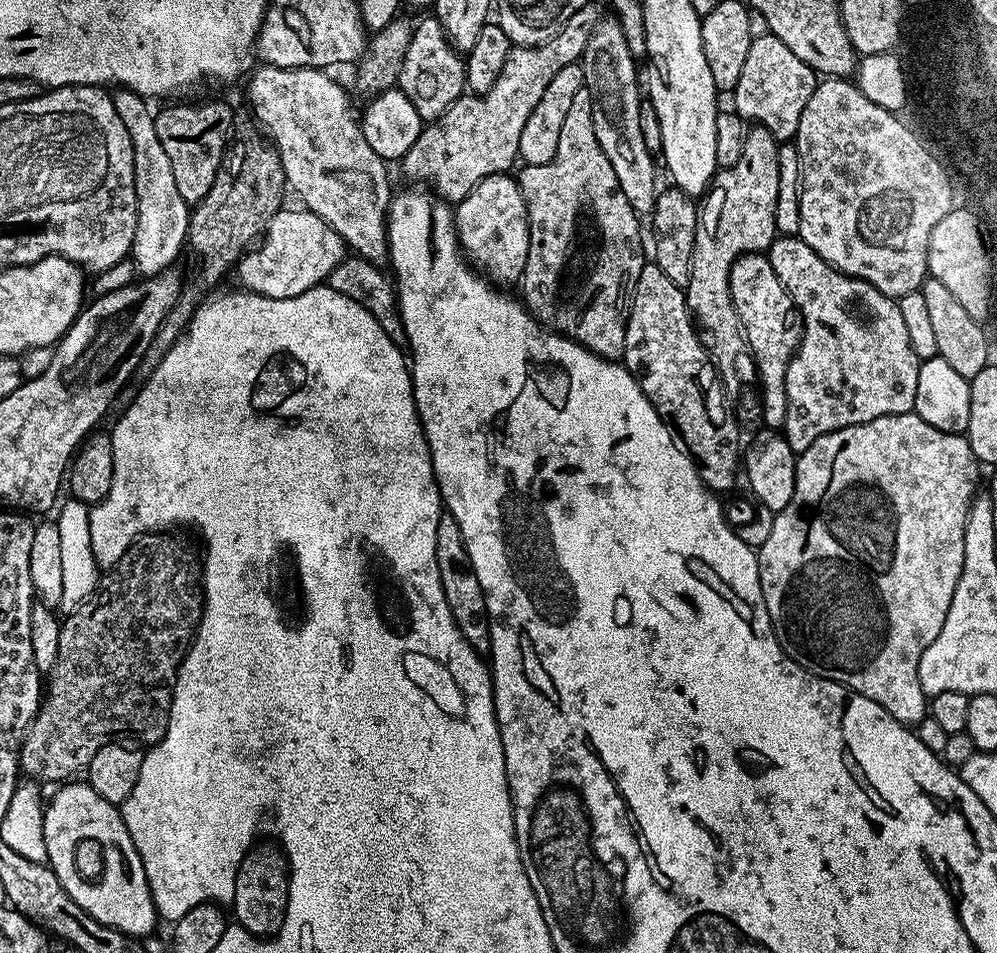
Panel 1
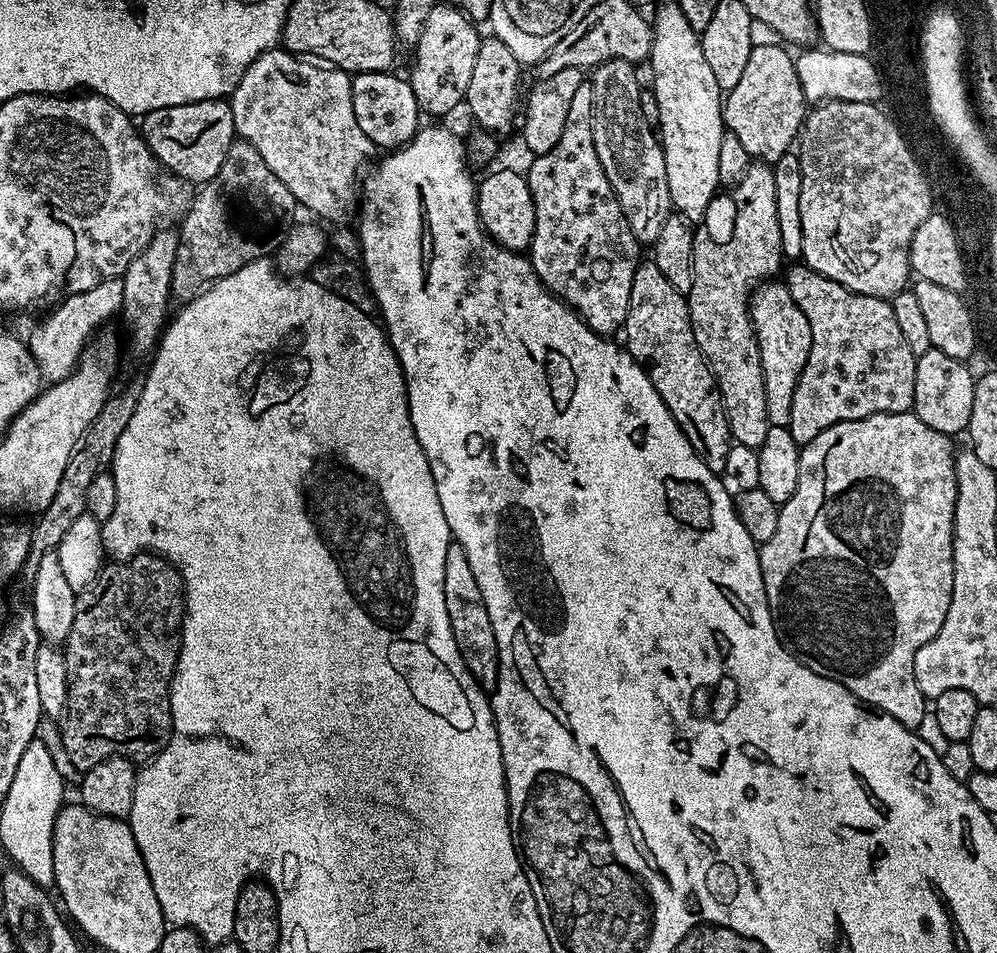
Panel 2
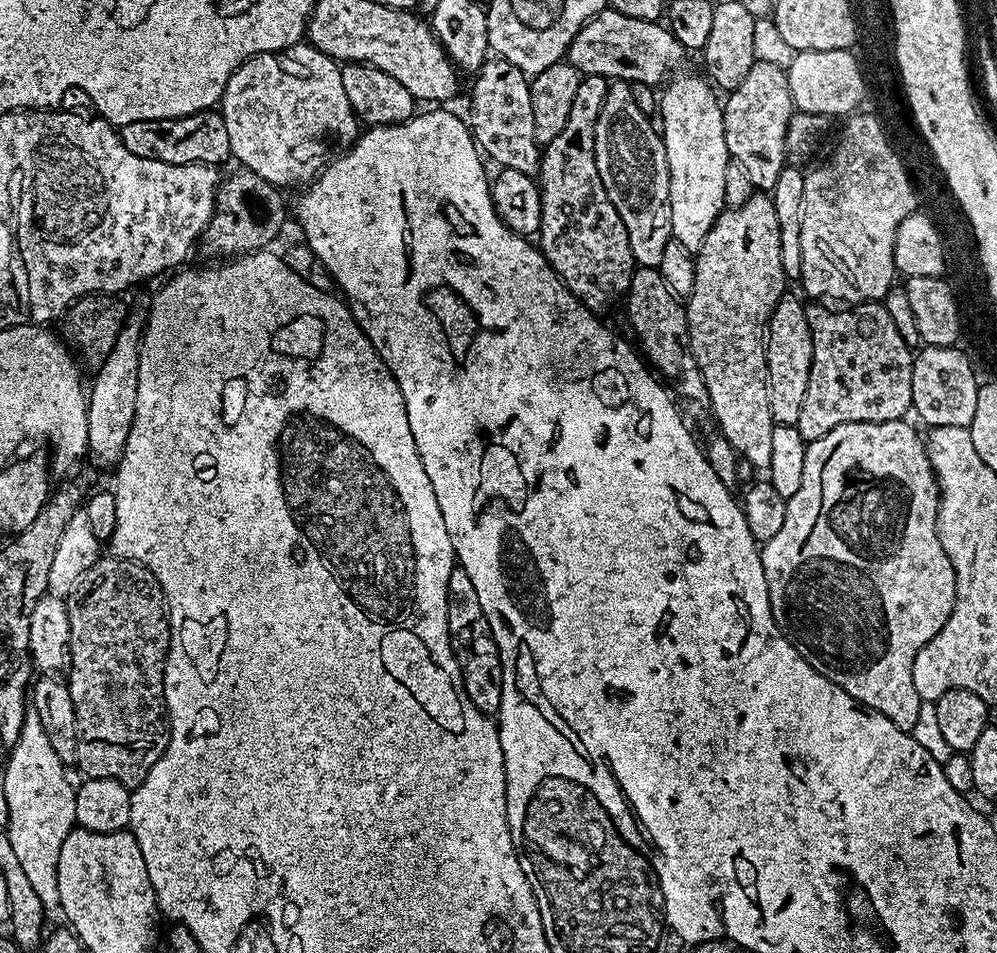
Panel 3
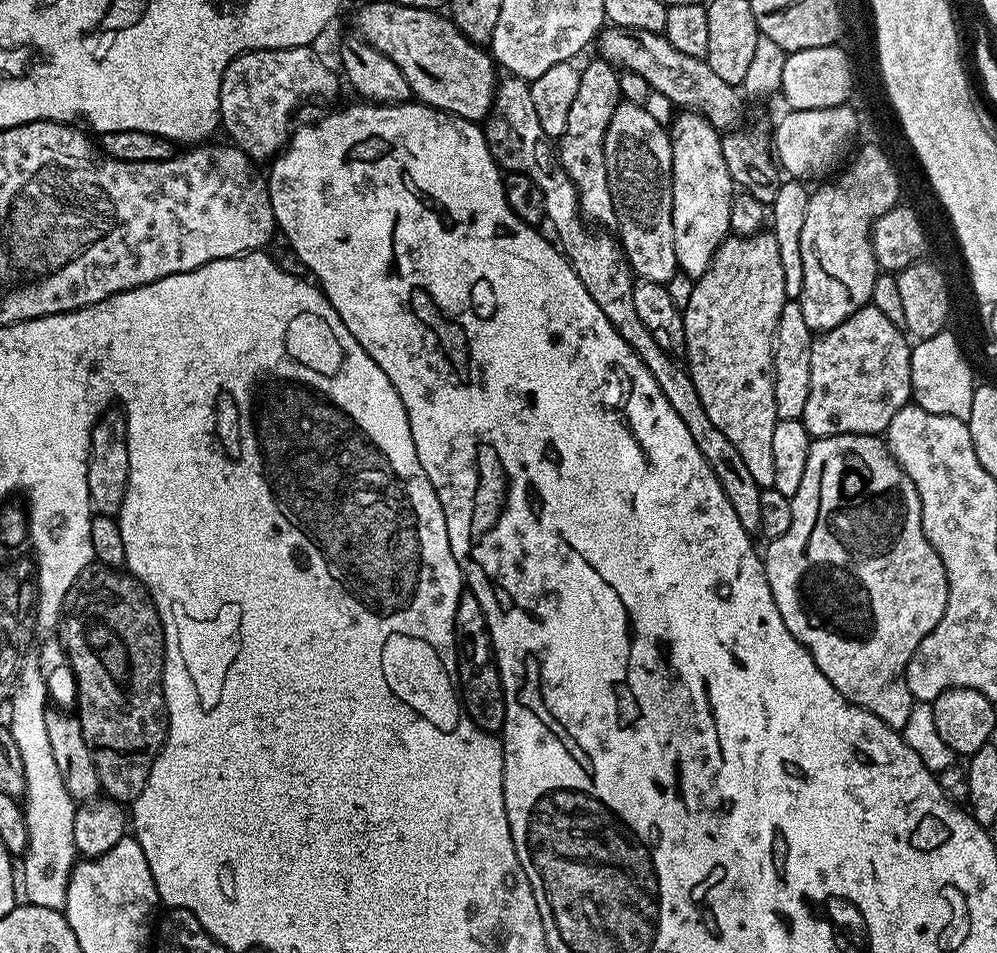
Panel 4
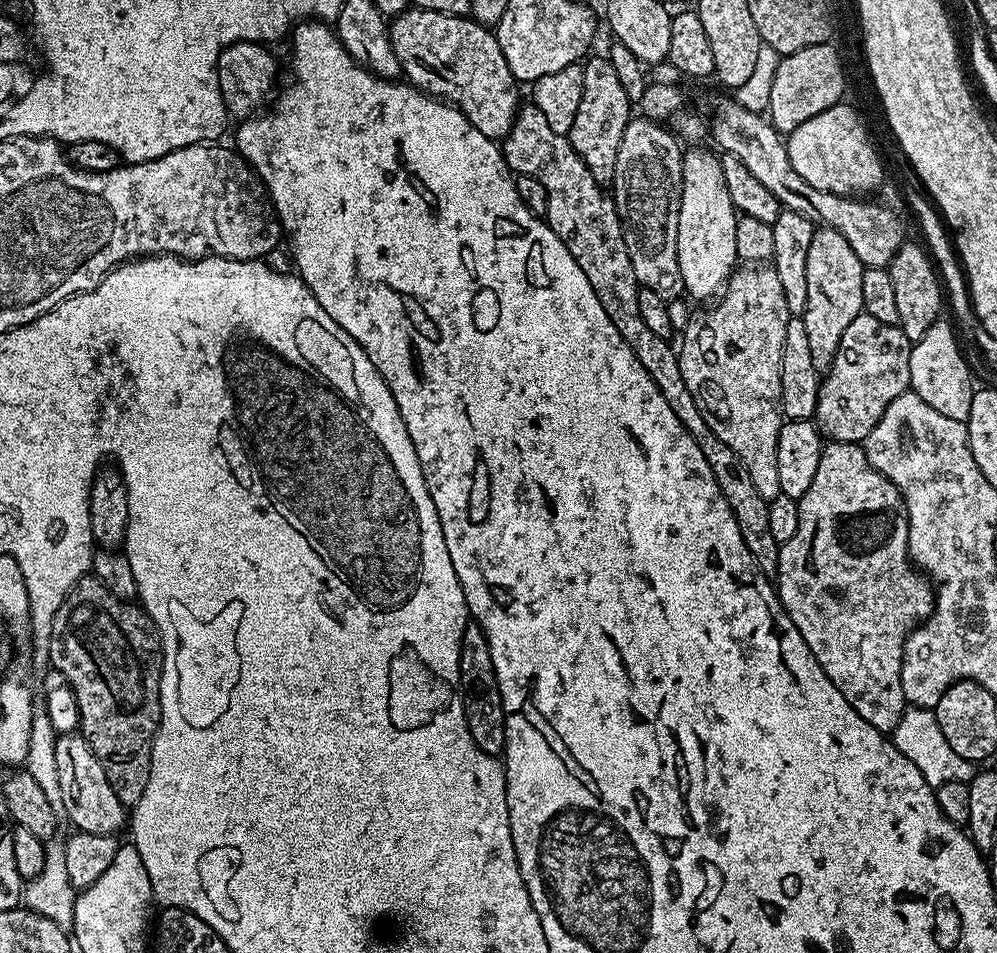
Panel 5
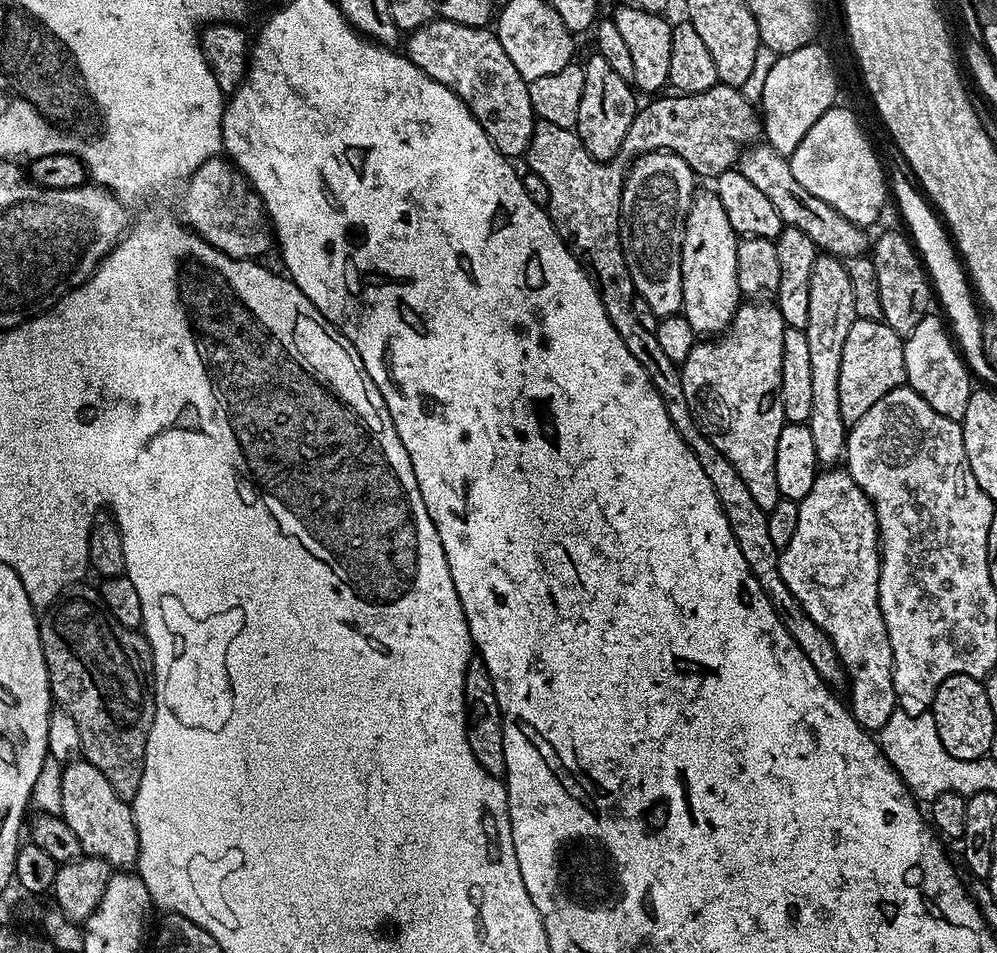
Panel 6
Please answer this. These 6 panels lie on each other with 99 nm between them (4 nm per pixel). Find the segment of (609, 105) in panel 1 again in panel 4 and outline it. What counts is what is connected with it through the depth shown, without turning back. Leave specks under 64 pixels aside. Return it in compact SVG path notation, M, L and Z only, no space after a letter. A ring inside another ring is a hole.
M622 102L616 107L604 143L606 172L616 211L615 227L620 228L618 239L624 248L628 265L632 267L633 273L639 279L666 286L670 278L678 274L674 254L674 218L672 217L672 138L669 129L663 128L648 111L647 107L627 102Z

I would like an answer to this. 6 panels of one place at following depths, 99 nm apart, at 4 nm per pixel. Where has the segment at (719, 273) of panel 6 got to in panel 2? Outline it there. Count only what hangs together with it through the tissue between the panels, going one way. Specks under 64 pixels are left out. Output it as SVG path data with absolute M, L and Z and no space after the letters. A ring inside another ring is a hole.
M674 2L664 4L656 12L656 20L651 21L652 26L652 55L650 57L650 65L652 64L652 83L650 89L657 96L658 114L660 122L658 125L658 139L664 146L664 157L666 158L666 182L670 190L670 198L672 199L672 207L679 215L683 216L689 222L699 222L704 219L704 211L706 206L712 199L718 195L718 189L721 187L718 178L718 149L722 146L722 138L726 131L724 126L724 110L722 107L722 93L718 82L714 82L714 73L710 71L710 66L706 62L706 54L702 54L702 46L700 45L700 37L690 26L690 22L686 22L686 17L682 14L682 10Z

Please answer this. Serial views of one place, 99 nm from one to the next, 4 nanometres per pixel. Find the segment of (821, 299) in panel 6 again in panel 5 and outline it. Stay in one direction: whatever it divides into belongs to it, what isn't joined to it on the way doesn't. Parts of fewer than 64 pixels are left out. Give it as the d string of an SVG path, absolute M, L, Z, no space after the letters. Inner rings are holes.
M823 226L816 228L814 238L810 242L810 251L806 253L806 306L804 307L803 322L806 326L806 339L810 342L810 354L814 358L817 372L823 374L834 362L834 354L838 350L838 342L842 342L842 334L846 334L846 326L854 322L864 312L862 302L862 274L865 266L854 254L850 242L838 234L838 230Z

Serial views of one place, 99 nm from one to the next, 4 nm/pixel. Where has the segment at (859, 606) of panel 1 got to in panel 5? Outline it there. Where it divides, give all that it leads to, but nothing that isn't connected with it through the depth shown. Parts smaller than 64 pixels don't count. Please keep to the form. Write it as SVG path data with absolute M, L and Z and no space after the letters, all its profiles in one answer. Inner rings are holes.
M828 442L821 447L814 482L810 482L810 490L806 490L806 494L798 503L800 506L798 530L794 533L794 538L780 545L780 557L774 577L776 595L779 596L780 604L794 622L794 626L798 626L798 634L802 634L806 646L810 646L826 678L830 678L830 682L838 686L842 698L846 698L846 702L850 702L850 706L854 706L854 710L858 710L858 714L862 714L862 718L866 718L870 726L874 726L879 732L890 734L898 726L906 707L900 673L900 663L904 657L904 643L908 635L912 633L912 629L918 624L923 624L932 615L932 608L936 605L936 593L931 580L913 565L908 554L908 514L904 511L904 495L896 489L894 482L890 482L882 473L874 470L874 466L870 466L860 444Z

